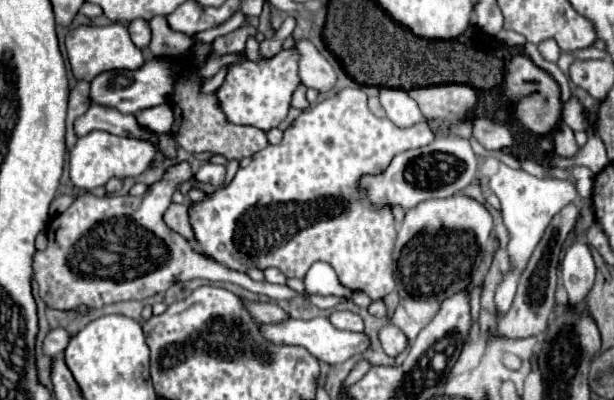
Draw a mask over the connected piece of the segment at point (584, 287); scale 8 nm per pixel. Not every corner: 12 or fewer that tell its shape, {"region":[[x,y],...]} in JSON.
{"region":[[574,241],[562,259],[568,307],[584,303],[596,267],[590,247]]}

